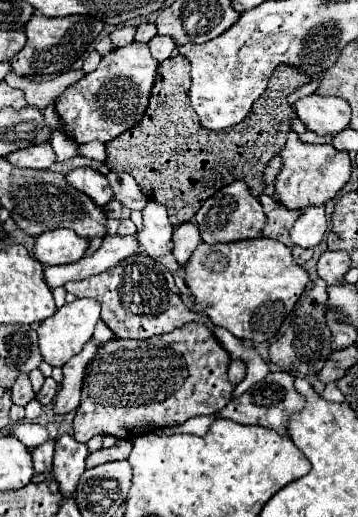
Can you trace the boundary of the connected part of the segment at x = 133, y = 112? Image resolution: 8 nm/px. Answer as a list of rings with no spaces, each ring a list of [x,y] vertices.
[[[132,43],[112,49],[102,57],[96,71],[84,75],[56,99],[56,113],[76,143],[112,141],[132,129],[146,113],[152,85],[156,81],[158,61],[150,57],[146,43]]]

